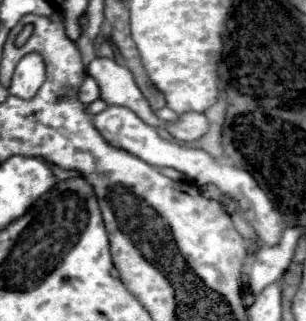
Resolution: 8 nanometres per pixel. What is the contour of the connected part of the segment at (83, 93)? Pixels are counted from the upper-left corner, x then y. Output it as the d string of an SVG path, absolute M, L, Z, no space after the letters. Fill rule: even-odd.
M88 75L88 77L84 79L84 83L80 85L80 89L78 89L78 99L80 99L84 105L88 105L88 103L96 101L96 95L98 95L98 91L96 91L96 81Z

